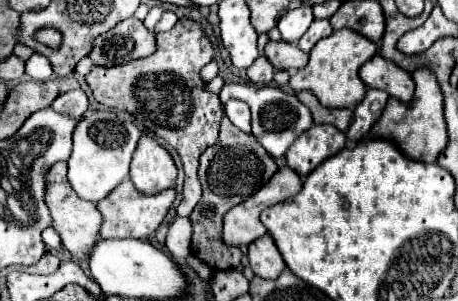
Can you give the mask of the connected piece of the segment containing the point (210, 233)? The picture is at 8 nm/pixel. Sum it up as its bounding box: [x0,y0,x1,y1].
[191,117,277,269]

